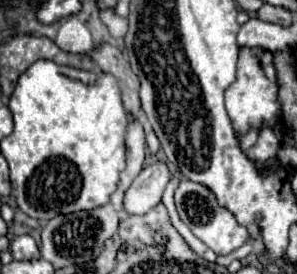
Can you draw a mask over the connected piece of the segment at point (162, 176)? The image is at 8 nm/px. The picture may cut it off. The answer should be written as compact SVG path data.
M153 163L143 167L139 177L131 183L123 199L123 211L127 215L145 215L157 207L163 197L163 189L169 183L169 169L165 163Z

